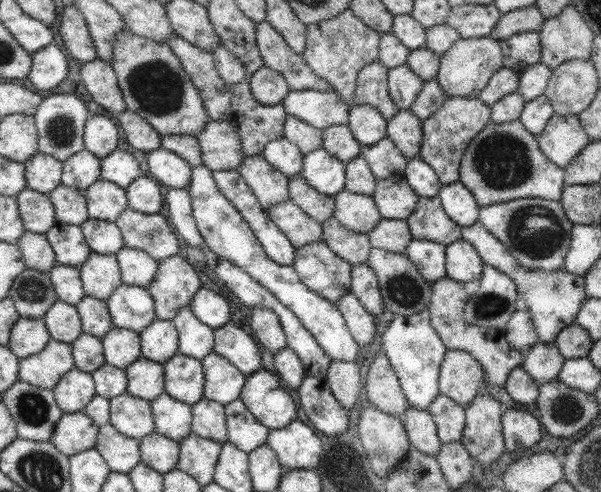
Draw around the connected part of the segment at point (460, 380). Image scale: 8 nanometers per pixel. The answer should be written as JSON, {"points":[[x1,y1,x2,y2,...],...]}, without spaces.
{"points":[[448,349,440,372,440,394,466,407,476,398,477,388,483,384,481,367,470,353]]}

